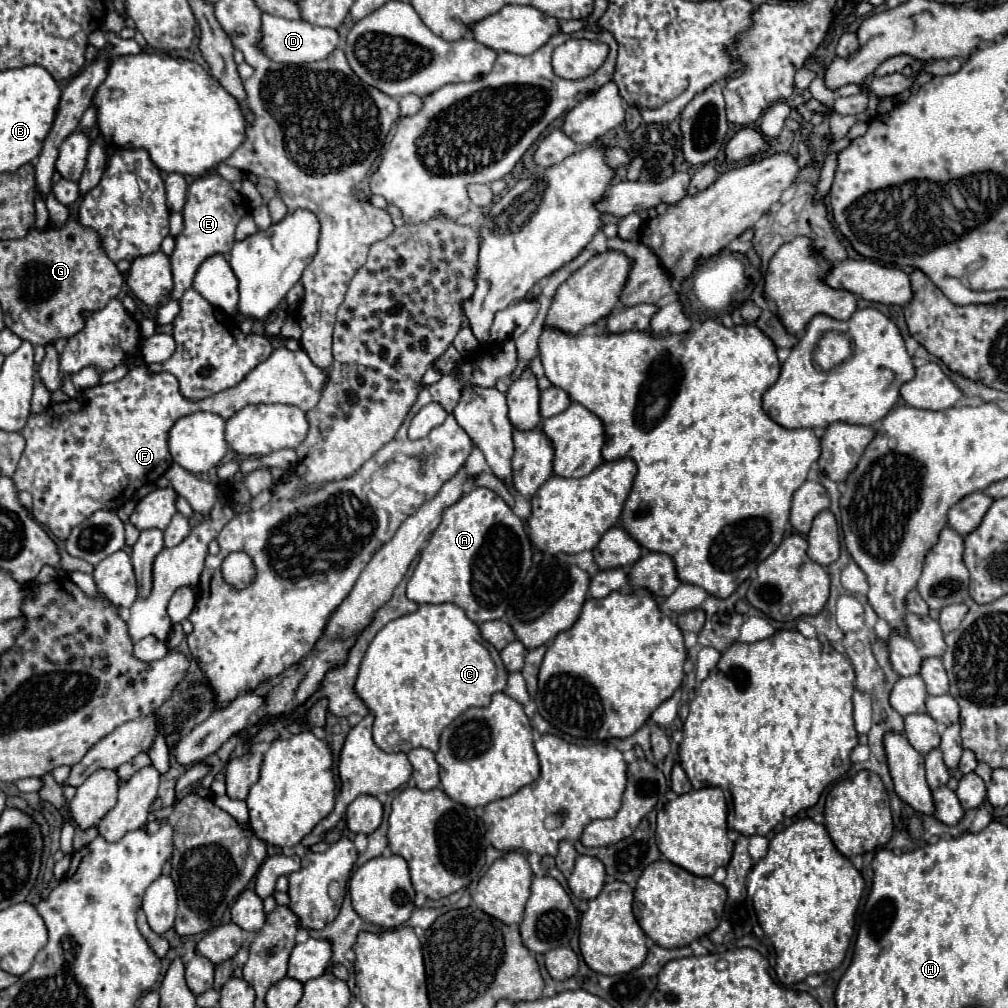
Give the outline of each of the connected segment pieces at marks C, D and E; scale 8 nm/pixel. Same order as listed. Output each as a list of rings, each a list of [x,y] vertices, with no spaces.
[[[452,603],[420,605],[418,611],[394,619],[378,631],[362,659],[356,691],[360,691],[360,699],[368,703],[368,711],[374,715],[374,743],[382,751],[408,753],[424,747],[436,753],[442,729],[468,707],[486,707],[494,693],[504,691],[506,675],[502,661],[494,661],[492,649],[480,637],[478,625],[460,607]]]
[[[262,13],[262,37],[260,37],[260,43],[256,43],[256,47],[260,47],[260,51],[272,61],[278,61],[278,63],[320,61],[320,59],[326,59],[338,45],[340,45],[340,37],[330,27],[318,27],[300,19],[294,21],[294,19]]]
[[[206,173],[192,181],[188,187],[188,197],[184,205],[184,231],[176,235],[176,247],[170,255],[172,263],[172,275],[174,275],[174,289],[170,293],[170,299],[180,299],[186,289],[192,287],[192,281],[196,277],[198,267],[204,263],[204,259],[216,255],[216,253],[230,253],[234,245],[234,231],[236,223],[246,215],[248,205],[246,199],[232,189],[232,185],[222,179],[220,175]]]

